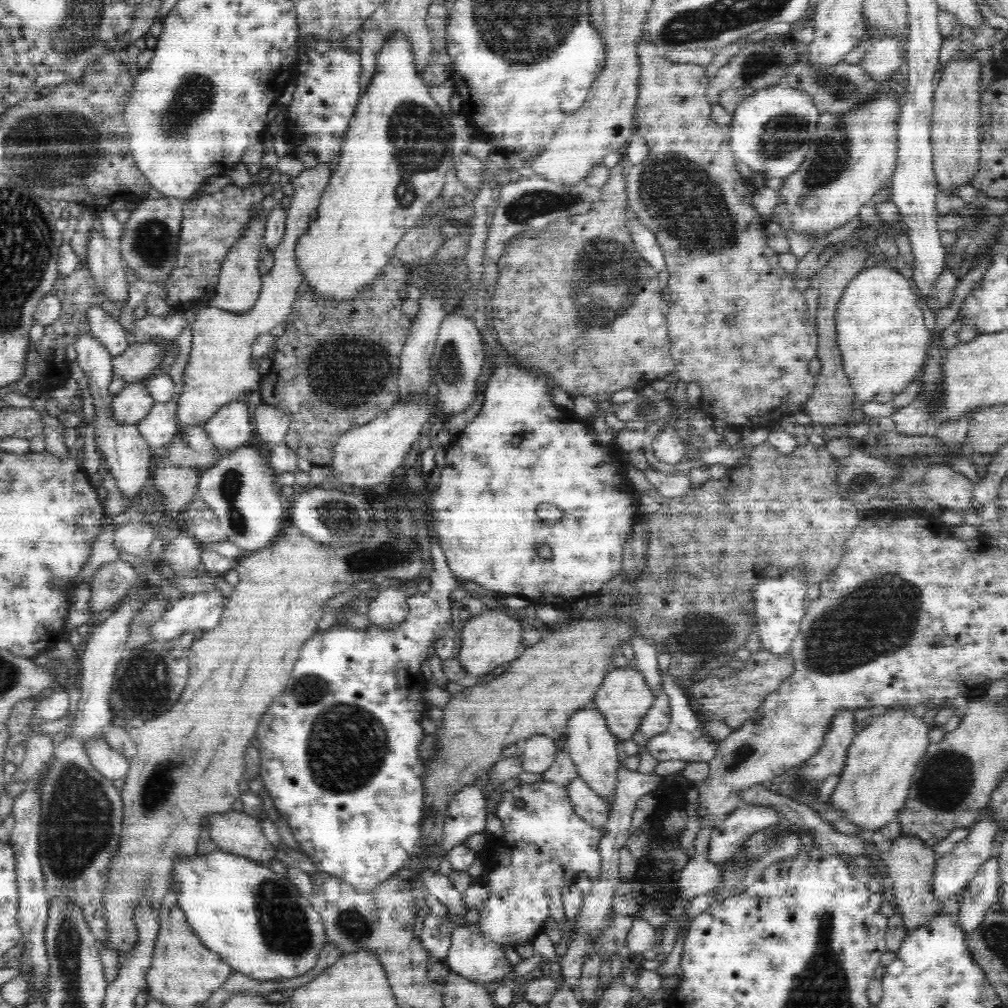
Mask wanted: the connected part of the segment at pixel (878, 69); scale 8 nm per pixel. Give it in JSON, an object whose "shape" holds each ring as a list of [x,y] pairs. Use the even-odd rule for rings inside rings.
{"shape":[[[884,34],[870,42],[870,52],[863,58],[862,68],[880,87],[880,92],[844,117],[821,114],[805,162],[784,179],[773,209],[774,219],[788,232],[809,232],[814,237],[824,235],[859,216],[862,206],[872,204],[872,196],[881,187],[891,186],[898,162],[898,120],[902,104],[898,92],[888,88],[890,82],[886,84],[886,80],[898,74],[898,66],[906,62],[906,50],[903,50],[904,40],[899,40],[898,36]]]}

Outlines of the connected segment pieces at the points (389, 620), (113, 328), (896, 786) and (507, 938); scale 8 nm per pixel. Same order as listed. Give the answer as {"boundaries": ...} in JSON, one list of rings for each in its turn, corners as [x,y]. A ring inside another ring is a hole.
{"boundaries":[[[[391,587],[382,590],[376,598],[371,598],[368,619],[371,625],[382,629],[398,627],[408,615],[408,594],[401,589]]],[[[102,307],[90,308],[87,321],[91,335],[102,343],[113,357],[120,356],[129,347],[126,331],[120,321],[114,320]]],[[[894,708],[886,716],[876,718],[862,734],[852,741],[847,762],[839,774],[838,783],[831,794],[834,808],[842,812],[842,818],[856,824],[861,834],[868,837],[896,820],[898,810],[908,798],[916,765],[923,760],[929,745],[928,730],[920,718],[912,718],[908,708]]],[[[514,778],[503,785],[500,802],[493,804],[492,809],[500,818],[504,836],[490,836],[485,831],[487,842],[481,853],[483,860],[487,860],[484,861],[484,869],[488,870],[489,875],[475,880],[488,888],[488,898],[484,904],[480,904],[480,908],[476,908],[476,920],[472,920],[472,924],[456,924],[452,929],[451,946],[444,958],[451,971],[470,979],[476,985],[500,983],[503,976],[513,971],[508,956],[504,955],[508,948],[517,951],[519,944],[536,944],[536,936],[545,932],[544,924],[548,924],[548,916],[552,916],[552,896],[548,896],[552,888],[575,885],[576,876],[589,876],[596,880],[602,870],[602,857],[598,851],[601,829],[594,828],[575,812],[563,785],[542,779],[526,785],[519,778]]]]}

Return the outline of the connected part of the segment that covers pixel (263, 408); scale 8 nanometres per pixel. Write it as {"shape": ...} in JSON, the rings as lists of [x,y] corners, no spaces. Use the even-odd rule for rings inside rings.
{"shape":[[[262,402],[253,413],[254,433],[263,442],[271,442],[273,446],[284,441],[290,428],[289,414],[272,404]]]}

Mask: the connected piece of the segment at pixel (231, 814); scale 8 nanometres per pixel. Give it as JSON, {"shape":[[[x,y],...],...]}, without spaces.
{"shape":[[[234,809],[212,813],[206,818],[209,820],[209,836],[222,851],[270,867],[277,846],[268,841],[258,819]]]}

